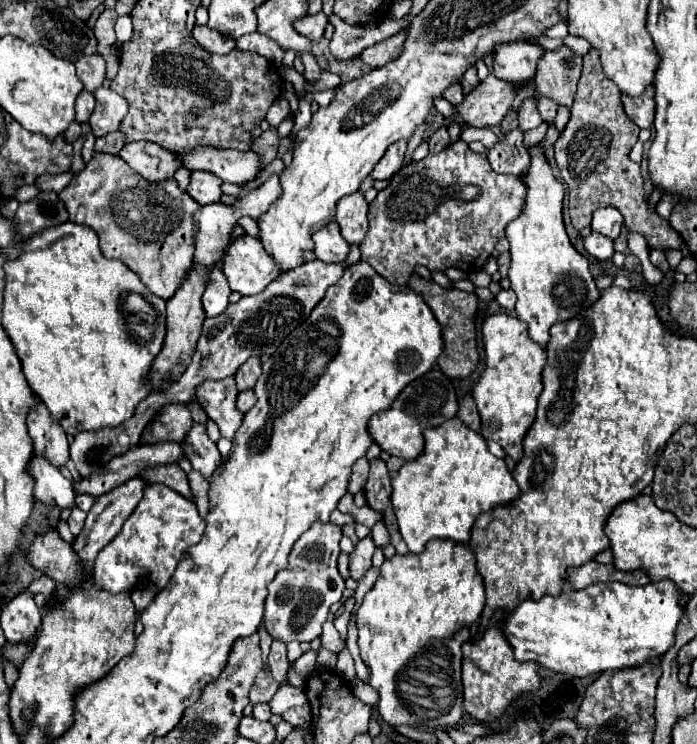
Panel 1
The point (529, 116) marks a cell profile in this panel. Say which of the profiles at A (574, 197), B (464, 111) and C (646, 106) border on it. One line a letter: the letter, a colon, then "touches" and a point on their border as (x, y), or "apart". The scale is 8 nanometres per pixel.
A: apart
B: touches (524, 100)
C: apart

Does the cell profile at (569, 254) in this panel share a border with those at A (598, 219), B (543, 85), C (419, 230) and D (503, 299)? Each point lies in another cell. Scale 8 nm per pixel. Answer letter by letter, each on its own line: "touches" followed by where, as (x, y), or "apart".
A: apart
B: apart
C: touches (521, 206)
D: touches (516, 299)

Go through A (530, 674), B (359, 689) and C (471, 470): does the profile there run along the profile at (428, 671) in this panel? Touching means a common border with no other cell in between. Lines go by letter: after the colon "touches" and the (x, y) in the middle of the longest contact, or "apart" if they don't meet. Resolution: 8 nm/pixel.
A: touches (461, 677)
B: touches (377, 693)
C: touches (437, 538)

